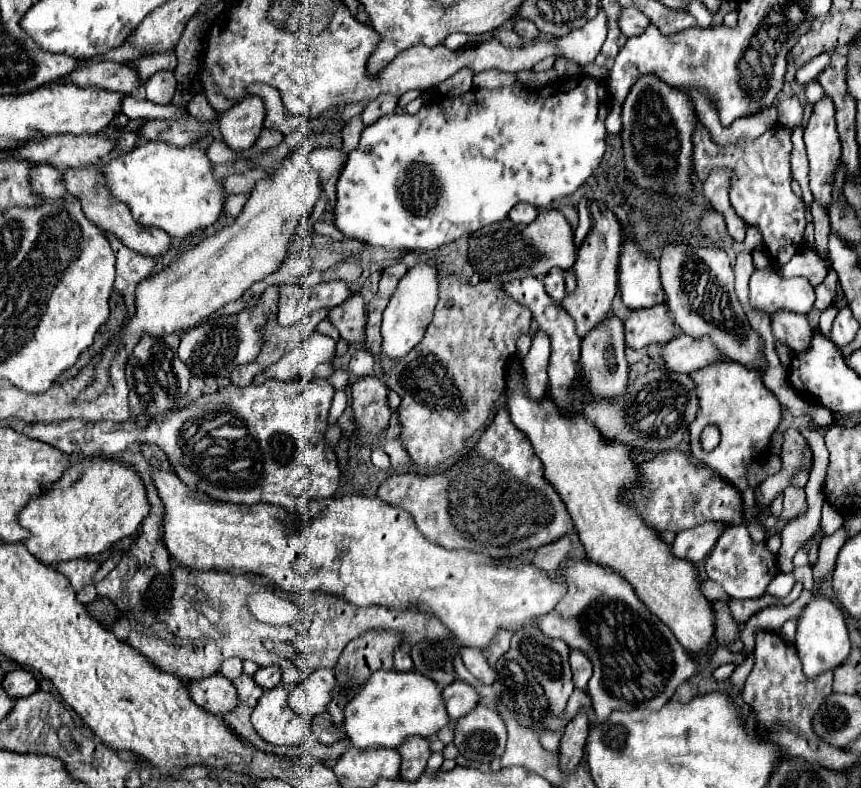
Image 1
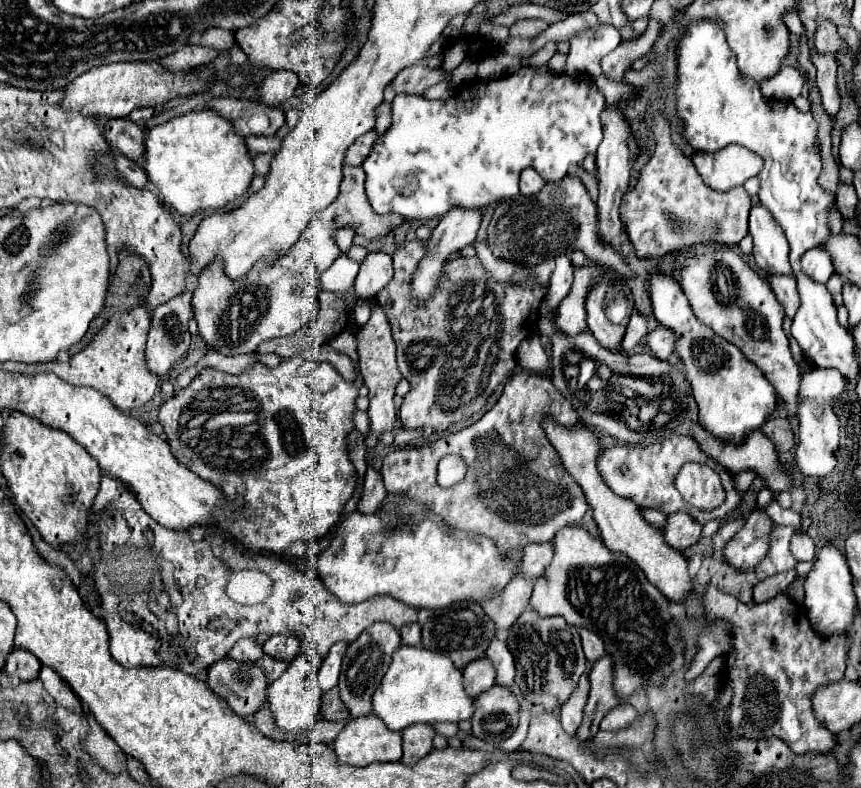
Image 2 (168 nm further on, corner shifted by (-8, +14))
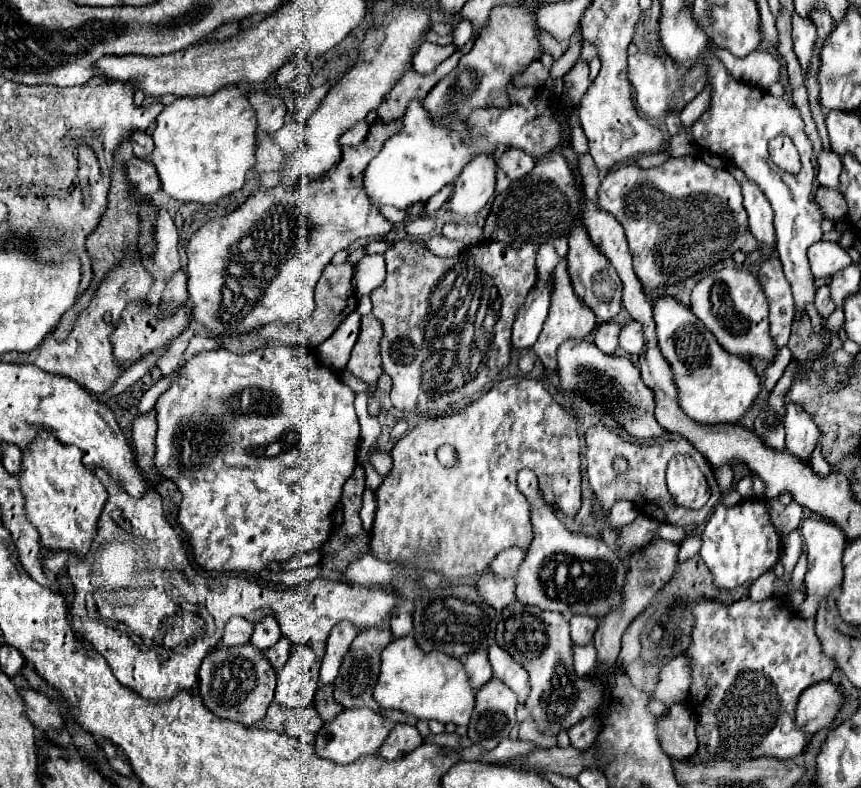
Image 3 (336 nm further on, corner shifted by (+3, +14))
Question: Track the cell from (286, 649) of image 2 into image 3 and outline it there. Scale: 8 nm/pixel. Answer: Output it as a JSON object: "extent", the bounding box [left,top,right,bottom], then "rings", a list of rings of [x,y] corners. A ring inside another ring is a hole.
{"extent":[251,616,281,650],"rings":[[[265,616],[253,626],[251,644],[255,644],[259,650],[267,650],[279,640],[279,636],[281,636],[281,630],[277,620],[273,616]]]}

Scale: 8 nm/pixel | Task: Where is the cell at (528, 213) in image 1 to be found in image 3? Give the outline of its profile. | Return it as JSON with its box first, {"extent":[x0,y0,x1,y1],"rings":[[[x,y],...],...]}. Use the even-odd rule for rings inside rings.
{"extent":[497,148,535,180],"rings":[[[507,148],[499,160],[497,160],[499,170],[503,170],[511,180],[519,180],[523,178],[527,172],[531,172],[531,168],[535,166],[535,158],[529,156],[527,152],[519,150],[519,148]]]}

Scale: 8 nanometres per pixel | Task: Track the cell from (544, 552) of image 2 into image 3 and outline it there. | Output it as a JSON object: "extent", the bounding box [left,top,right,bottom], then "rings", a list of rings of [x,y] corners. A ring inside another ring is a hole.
{"extent":[489,548,525,578],"rings":[[[511,548],[511,550],[503,550],[499,552],[491,564],[489,564],[489,572],[501,576],[501,578],[513,578],[515,572],[519,570],[519,562],[523,562],[525,552],[519,548]]]}

